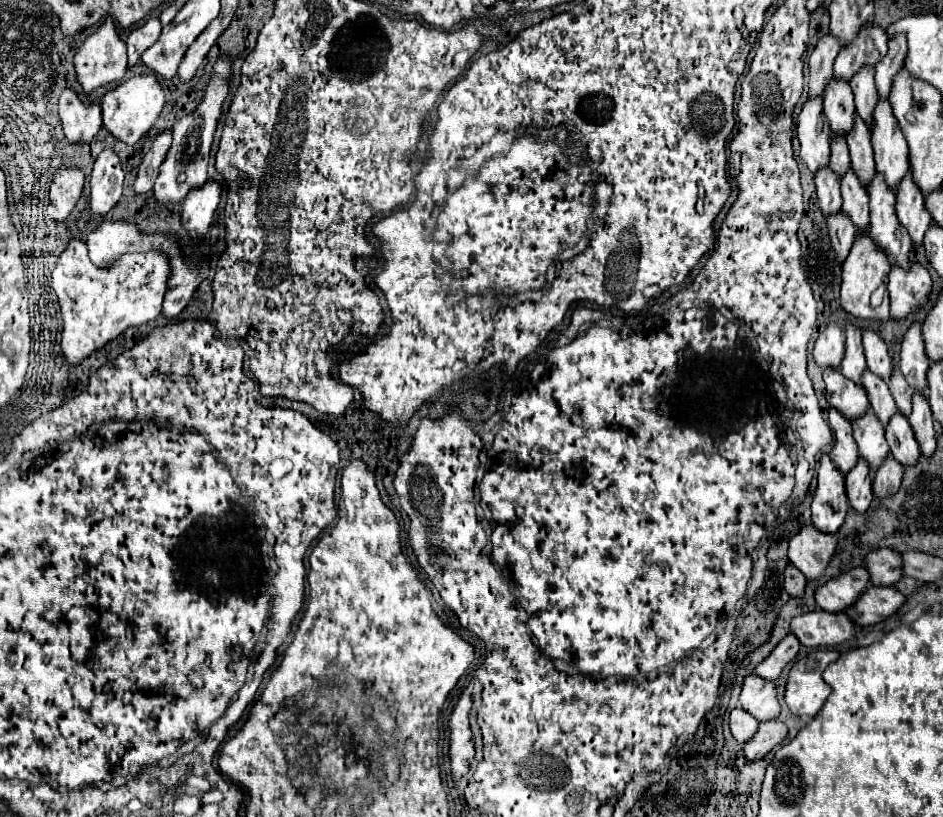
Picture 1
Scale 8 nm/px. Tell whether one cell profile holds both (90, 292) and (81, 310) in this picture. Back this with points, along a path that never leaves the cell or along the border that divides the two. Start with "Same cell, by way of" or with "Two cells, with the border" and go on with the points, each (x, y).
Same cell, by way of (86, 301)

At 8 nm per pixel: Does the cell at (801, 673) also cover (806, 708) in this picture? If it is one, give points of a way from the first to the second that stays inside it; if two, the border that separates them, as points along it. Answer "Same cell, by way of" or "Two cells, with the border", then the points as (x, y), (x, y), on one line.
Same cell, by way of (810, 691)

